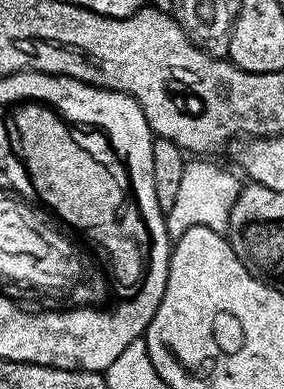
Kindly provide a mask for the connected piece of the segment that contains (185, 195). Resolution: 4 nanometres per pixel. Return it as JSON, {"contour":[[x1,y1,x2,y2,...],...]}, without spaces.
{"contour":[[192,159,182,171,180,190,174,207,166,214,169,238,181,237,190,227,210,227,210,231,224,233,228,228,230,211,238,199,242,188,239,176,235,177,228,169,215,165,212,159]]}

